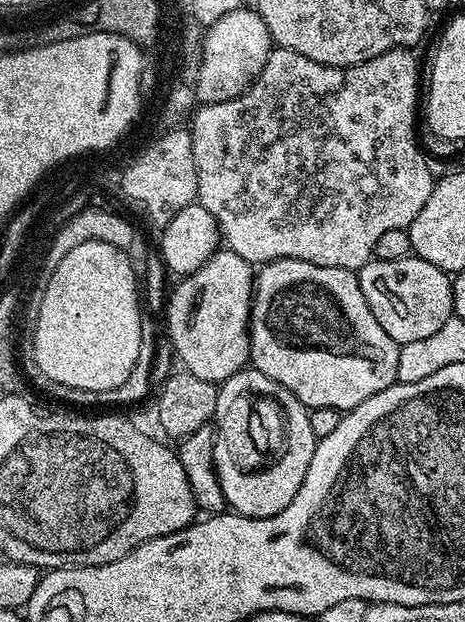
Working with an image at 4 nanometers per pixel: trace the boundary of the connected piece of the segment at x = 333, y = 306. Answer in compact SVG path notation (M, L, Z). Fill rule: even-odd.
M300 259L268 261L257 270L254 302L250 304L249 364L268 375L268 379L276 379L280 387L288 387L307 409L332 407L349 411L395 384L398 346L388 331L376 323L376 315L372 315L372 307L368 307L368 299L360 291L355 270L320 267Z

